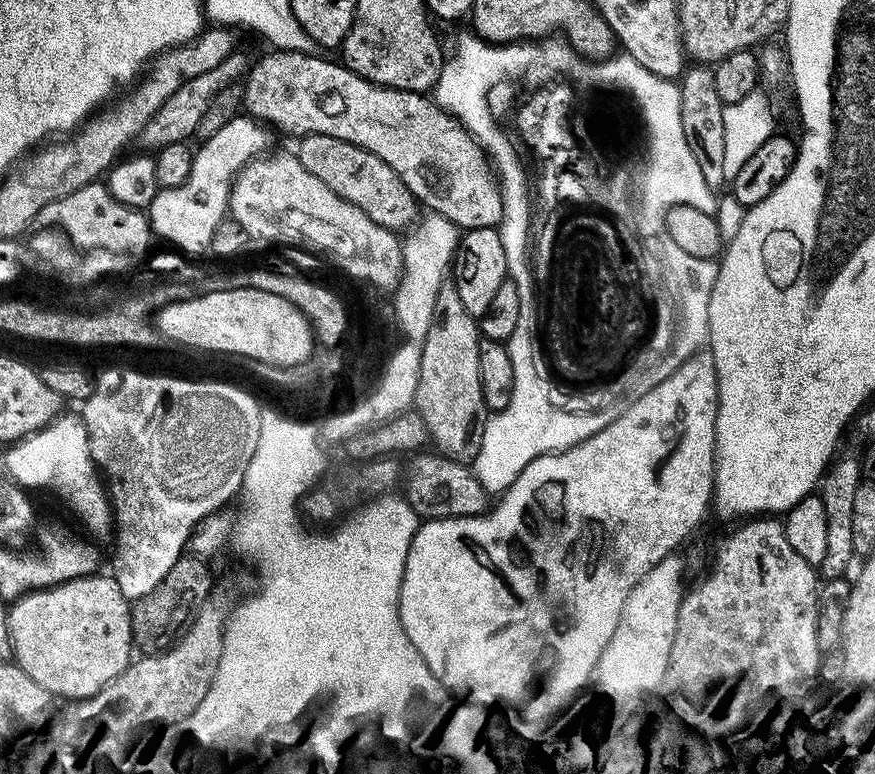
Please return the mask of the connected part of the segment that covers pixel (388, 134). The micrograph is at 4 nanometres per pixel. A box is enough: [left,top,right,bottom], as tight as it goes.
[242,50,503,230]

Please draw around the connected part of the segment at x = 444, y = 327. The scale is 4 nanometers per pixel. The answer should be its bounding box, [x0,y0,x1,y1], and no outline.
[414,279,486,461]

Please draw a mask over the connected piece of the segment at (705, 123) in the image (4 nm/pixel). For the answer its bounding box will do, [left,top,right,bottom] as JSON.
[678,63,726,190]

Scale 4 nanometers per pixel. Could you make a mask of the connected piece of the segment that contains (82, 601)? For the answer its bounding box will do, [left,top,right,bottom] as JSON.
[8,574,134,700]

